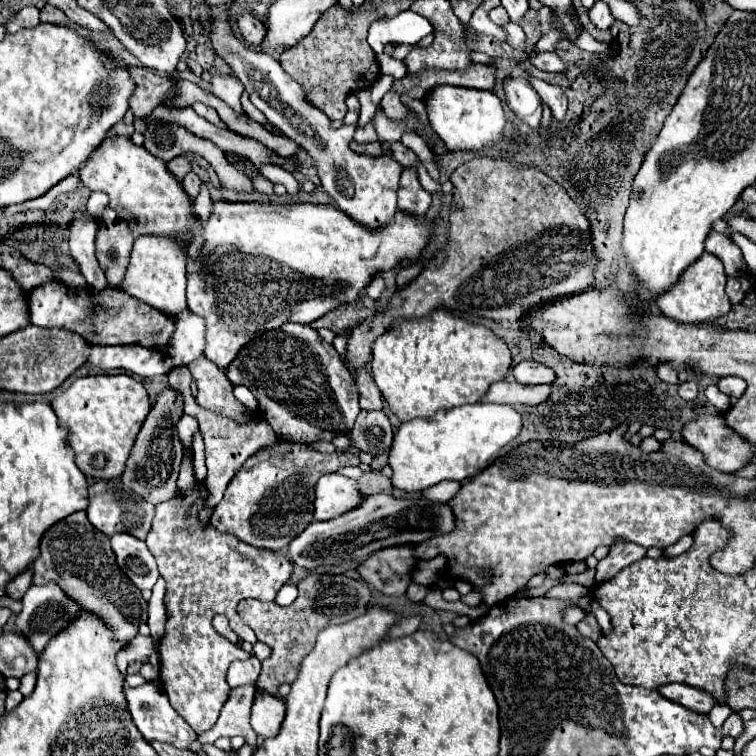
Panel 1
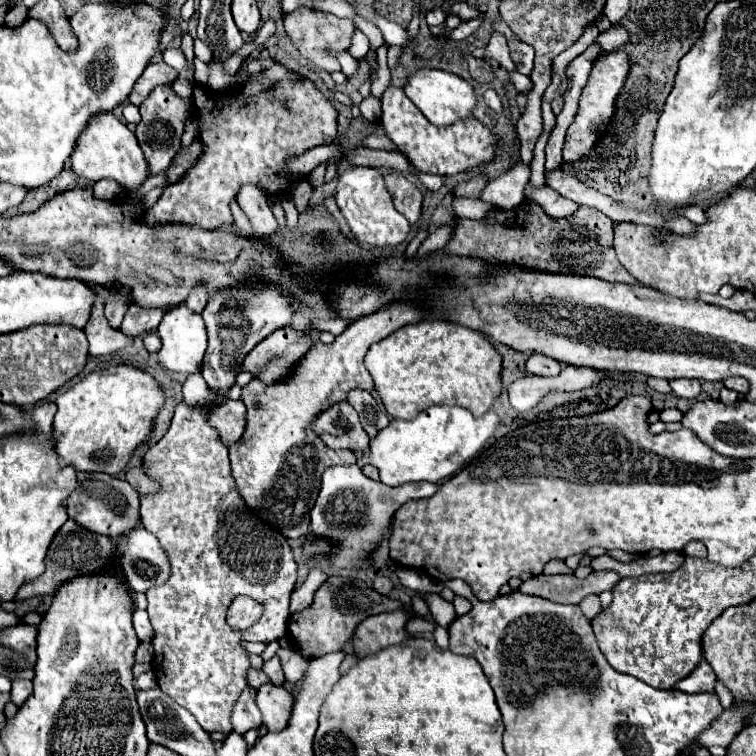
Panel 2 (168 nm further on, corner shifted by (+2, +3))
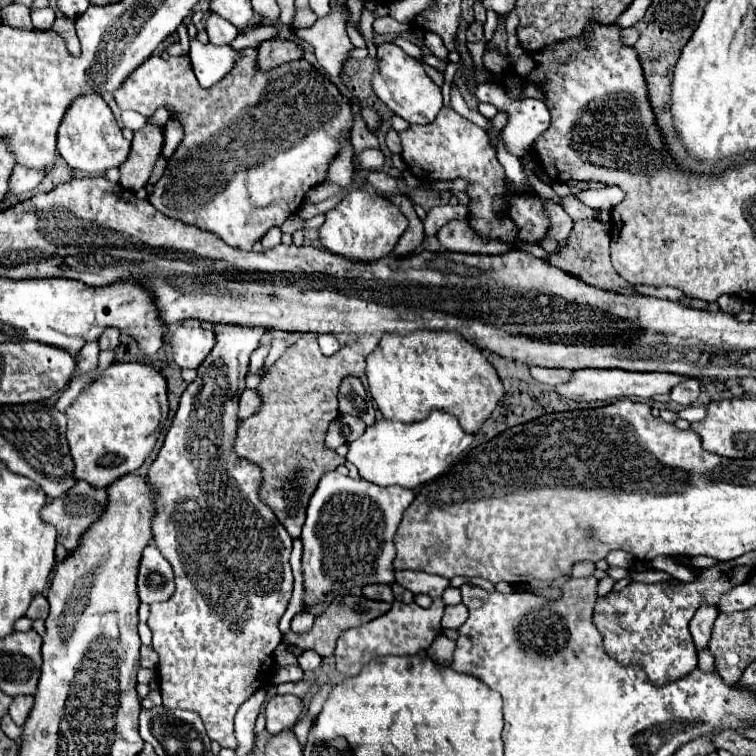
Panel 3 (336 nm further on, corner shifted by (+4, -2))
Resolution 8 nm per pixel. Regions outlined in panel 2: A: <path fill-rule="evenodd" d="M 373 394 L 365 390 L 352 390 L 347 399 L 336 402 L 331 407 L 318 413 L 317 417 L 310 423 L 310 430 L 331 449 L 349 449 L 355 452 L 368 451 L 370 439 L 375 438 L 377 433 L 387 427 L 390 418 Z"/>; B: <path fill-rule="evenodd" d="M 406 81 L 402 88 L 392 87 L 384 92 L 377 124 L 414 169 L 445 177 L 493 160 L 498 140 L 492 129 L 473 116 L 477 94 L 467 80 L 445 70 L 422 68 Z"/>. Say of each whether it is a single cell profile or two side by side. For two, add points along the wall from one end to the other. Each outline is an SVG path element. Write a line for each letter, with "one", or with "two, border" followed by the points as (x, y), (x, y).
A: two, border (347, 399), (358, 415), (360, 426), (370, 438)
B: two, border (403, 87), (408, 99), (427, 119), (437, 126), (449, 125), (469, 116), (473, 117)

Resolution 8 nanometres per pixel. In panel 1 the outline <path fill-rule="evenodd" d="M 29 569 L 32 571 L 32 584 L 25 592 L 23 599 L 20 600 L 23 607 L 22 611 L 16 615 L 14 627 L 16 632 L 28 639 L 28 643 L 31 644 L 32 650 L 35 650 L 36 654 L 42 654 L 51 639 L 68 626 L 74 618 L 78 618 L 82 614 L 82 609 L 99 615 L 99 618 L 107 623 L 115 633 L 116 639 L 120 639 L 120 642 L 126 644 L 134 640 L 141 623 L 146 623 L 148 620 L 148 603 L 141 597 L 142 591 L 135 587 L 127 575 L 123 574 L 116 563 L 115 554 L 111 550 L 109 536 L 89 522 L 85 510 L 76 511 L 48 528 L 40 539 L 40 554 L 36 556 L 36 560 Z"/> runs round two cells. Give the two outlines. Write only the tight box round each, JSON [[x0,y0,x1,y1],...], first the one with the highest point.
[[29,510,148,644],[14,583,82,654]]

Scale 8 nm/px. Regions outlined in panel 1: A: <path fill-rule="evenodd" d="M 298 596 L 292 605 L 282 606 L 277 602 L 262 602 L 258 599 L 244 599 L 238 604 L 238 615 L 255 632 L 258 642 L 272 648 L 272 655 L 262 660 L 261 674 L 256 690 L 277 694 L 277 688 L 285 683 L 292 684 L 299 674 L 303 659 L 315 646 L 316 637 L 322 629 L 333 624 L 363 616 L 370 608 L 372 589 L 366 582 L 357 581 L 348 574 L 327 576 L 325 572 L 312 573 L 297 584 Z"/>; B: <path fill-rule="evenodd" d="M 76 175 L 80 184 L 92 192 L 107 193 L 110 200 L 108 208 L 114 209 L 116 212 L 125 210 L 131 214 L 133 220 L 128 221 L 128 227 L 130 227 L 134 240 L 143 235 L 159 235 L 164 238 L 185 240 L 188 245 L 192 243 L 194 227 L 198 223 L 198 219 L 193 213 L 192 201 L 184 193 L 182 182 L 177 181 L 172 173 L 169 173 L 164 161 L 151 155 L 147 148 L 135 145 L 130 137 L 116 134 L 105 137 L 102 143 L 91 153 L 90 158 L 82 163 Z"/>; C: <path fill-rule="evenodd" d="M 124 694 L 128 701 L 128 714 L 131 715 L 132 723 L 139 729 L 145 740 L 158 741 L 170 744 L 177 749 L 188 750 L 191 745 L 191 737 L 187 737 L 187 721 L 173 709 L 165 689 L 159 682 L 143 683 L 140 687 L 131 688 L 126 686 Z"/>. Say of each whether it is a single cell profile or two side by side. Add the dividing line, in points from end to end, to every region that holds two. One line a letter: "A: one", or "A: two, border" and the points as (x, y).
A: one
B: one
C: one

